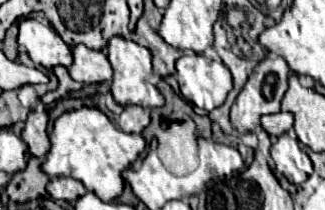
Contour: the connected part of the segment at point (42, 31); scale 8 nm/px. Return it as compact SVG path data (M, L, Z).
M25 18L19 22L19 44L35 64L49 70L55 66L69 66L73 62L71 48L51 26L41 24L39 20Z

